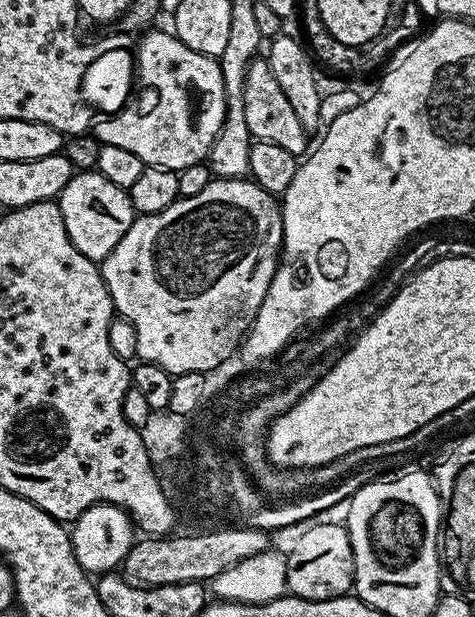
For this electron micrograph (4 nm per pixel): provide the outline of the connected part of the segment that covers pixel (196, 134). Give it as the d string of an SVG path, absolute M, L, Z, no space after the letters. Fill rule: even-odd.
M151 28L136 42L138 64L136 72L142 75L142 95L133 96L119 112L103 117L96 137L103 146L125 148L127 152L136 152L147 166L159 166L169 170L183 170L197 162L206 162L216 136L222 131L226 115L226 93L224 76L220 72L217 58L209 58L184 44L173 33Z

